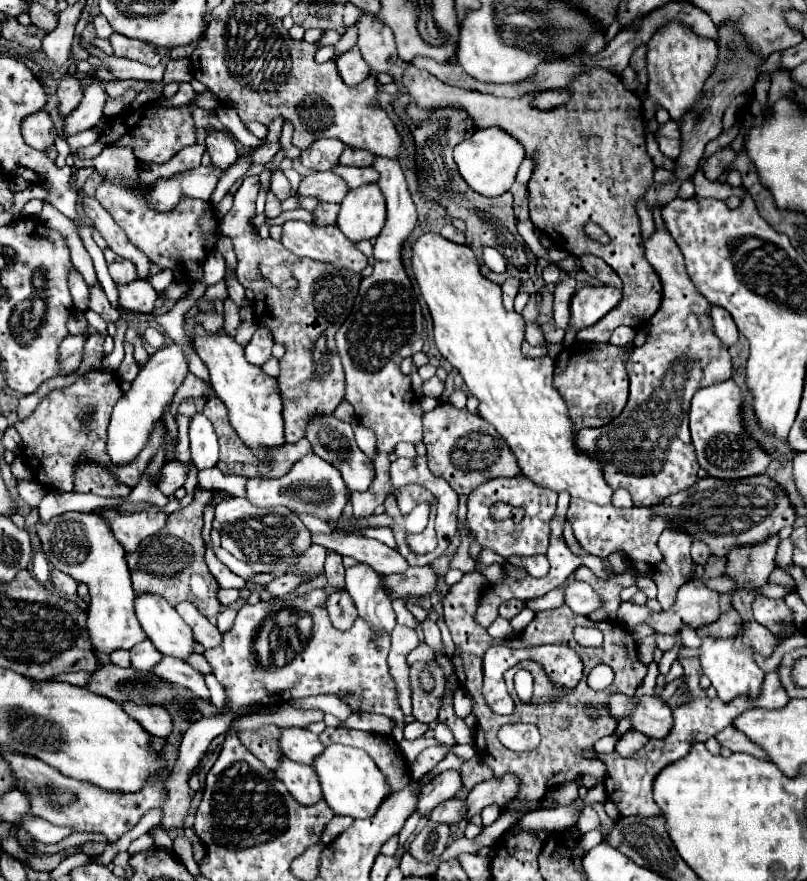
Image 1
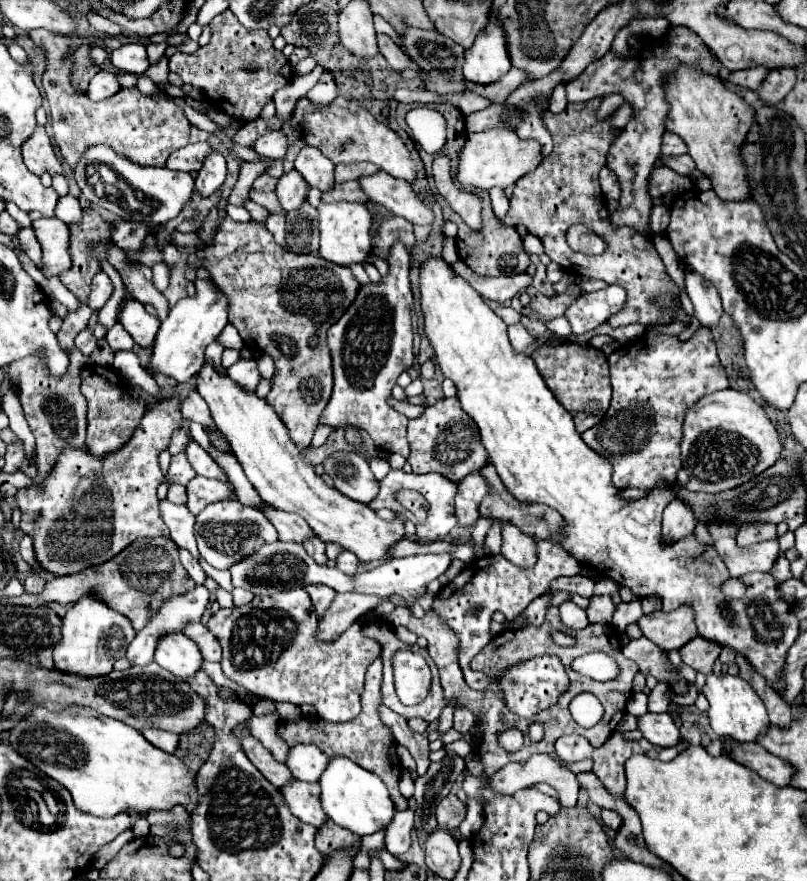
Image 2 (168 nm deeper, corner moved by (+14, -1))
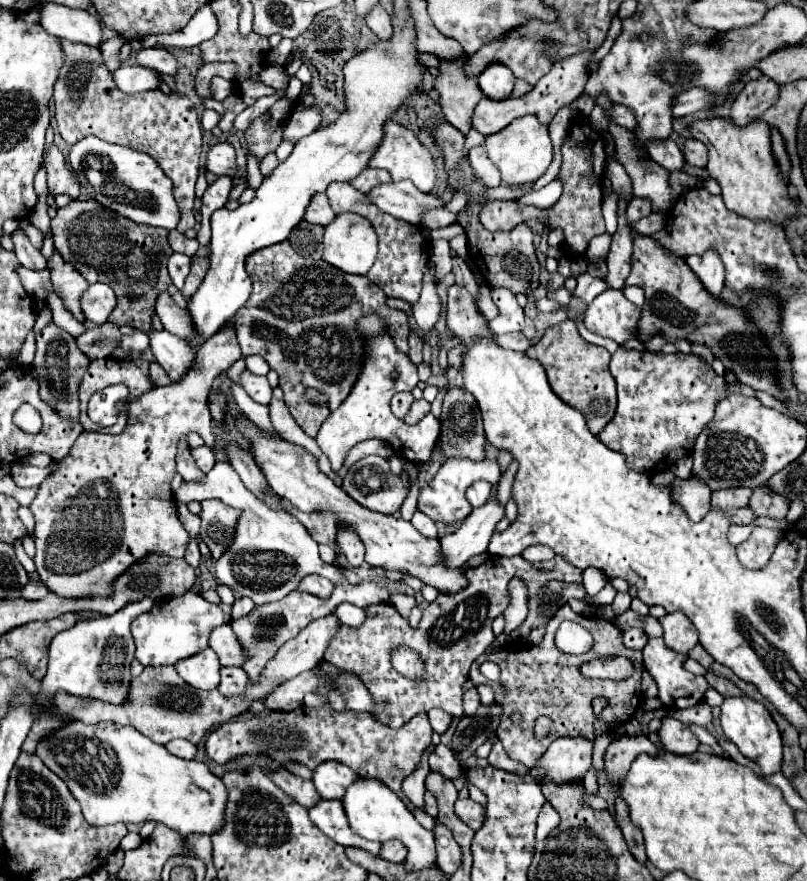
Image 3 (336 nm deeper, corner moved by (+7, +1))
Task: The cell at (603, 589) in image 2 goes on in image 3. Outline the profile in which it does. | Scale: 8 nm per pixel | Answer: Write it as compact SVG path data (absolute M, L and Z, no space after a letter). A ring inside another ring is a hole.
M607 583L595 597L585 597L585 599L587 599L587 603L591 601L591 603L599 603L599 605L609 605L615 599L615 595L617 595L617 591Z

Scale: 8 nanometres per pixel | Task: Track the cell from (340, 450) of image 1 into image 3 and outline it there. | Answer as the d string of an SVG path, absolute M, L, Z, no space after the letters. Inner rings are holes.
M369 455L363 457L355 463L355 471L349 471L343 479L343 489L347 491L349 497L353 497L357 503L361 503L363 507L383 513L383 515L393 515L395 511L399 511L403 507L403 501L409 495L411 483L403 481L399 475L393 475L389 469L389 461L377 455Z

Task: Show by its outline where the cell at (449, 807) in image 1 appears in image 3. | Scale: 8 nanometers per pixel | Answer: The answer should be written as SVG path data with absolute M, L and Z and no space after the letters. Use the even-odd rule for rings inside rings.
M459 799L455 803L455 813L459 815L459 819L469 825L473 831L479 831L483 821L485 821L485 807L471 801L471 799Z

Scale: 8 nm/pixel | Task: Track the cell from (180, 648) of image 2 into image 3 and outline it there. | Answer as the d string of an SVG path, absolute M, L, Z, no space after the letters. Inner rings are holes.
M211 647L185 661L179 661L175 665L175 669L185 679L185 683L189 683L195 689L211 691L211 689L217 689L217 685L221 681L221 677L219 677L221 665Z

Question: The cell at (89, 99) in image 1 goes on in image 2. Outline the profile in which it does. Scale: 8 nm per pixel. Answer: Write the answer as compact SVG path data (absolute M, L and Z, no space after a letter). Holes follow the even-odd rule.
M102 69L102 71L98 71L98 73L92 77L86 95L88 95L92 101L98 101L98 99L108 99L110 95L118 93L118 89L122 89L122 87L120 87L116 75L110 73L110 71L106 71L106 69Z

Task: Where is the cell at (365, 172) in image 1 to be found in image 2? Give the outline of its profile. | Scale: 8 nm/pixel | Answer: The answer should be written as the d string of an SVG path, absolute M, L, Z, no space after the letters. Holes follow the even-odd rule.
M384 171L374 175L366 175L358 179L360 189L366 191L366 197L374 203L384 205L394 215L412 221L414 225L430 225L432 211L426 207L410 189L410 185L402 179L396 179Z

